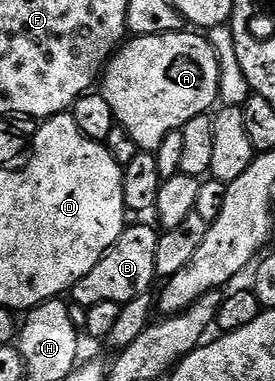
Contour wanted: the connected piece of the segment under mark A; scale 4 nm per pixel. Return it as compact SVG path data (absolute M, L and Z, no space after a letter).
M197 31L133 37L126 40L109 58L99 81L99 92L103 99L107 99L111 111L115 111L117 124L123 126L127 135L131 135L131 139L135 139L138 150L141 151L155 151L167 135L178 132L184 125L191 123L191 119L206 116L218 104L218 91L217 56L208 36Z

